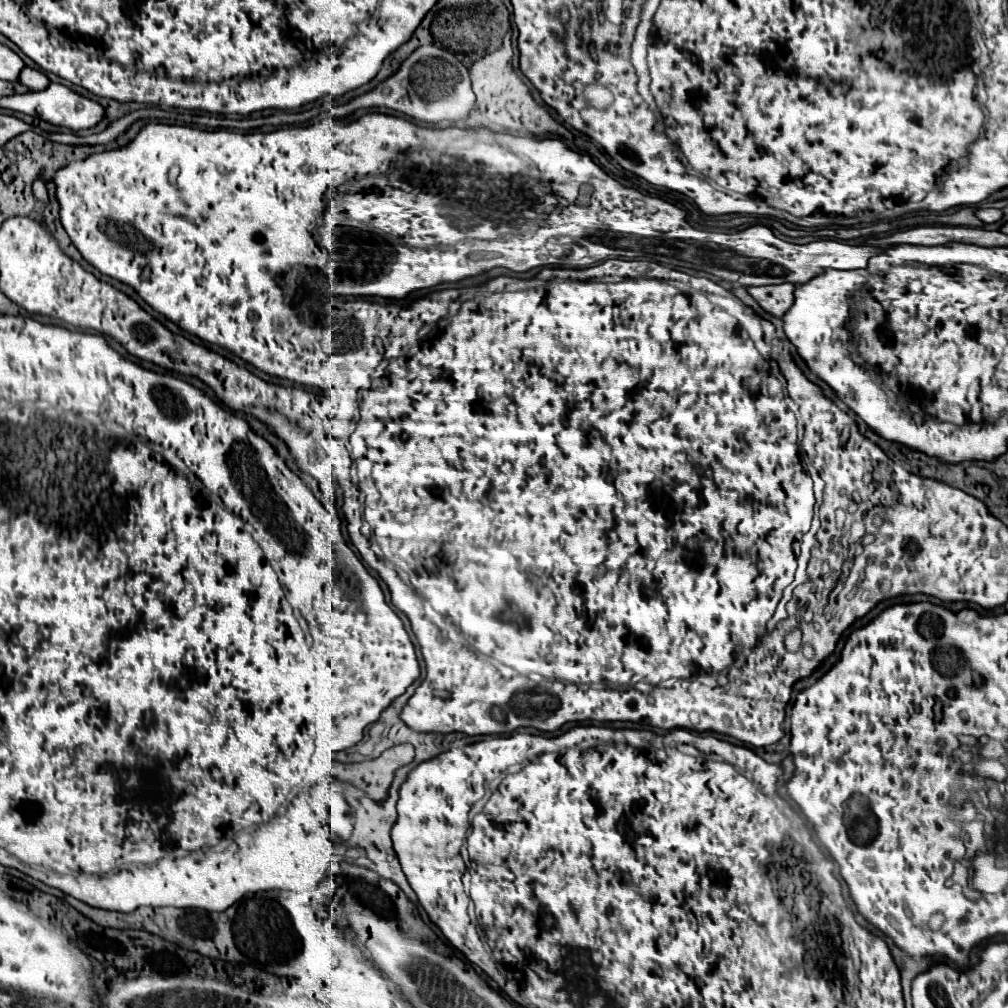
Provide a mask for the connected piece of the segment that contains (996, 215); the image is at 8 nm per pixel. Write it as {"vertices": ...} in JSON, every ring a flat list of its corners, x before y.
{"vertices":[[986,208,986,210,976,210,976,216,982,220,982,222,986,222,986,224,990,224,990,222,998,222,1000,218,1002,218,1002,210,994,210,994,208]]}

